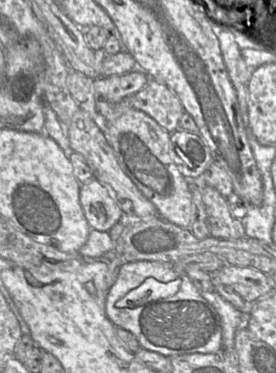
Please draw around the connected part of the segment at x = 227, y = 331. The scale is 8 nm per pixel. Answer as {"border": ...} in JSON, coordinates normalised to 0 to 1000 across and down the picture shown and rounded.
{"border":[[[725,780],[725,788],[801,850],[804,933],[848,933],[851,898],[888,866],[888,839],[851,826],[779,780]]]}

